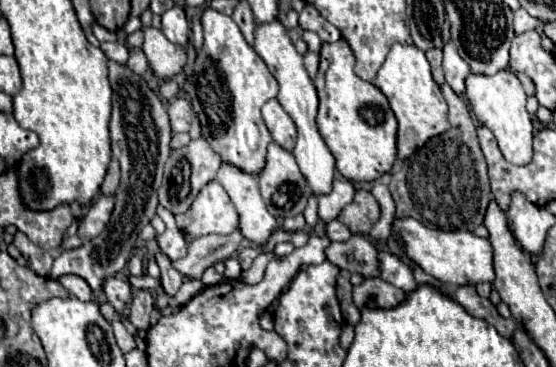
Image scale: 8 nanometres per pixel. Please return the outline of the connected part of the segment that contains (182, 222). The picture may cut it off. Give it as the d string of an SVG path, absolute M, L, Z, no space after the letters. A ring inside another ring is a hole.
M216 180L200 190L196 202L184 214L178 214L176 222L180 230L188 230L188 238L184 238L188 246L204 234L232 234L232 230L238 230L238 214Z

